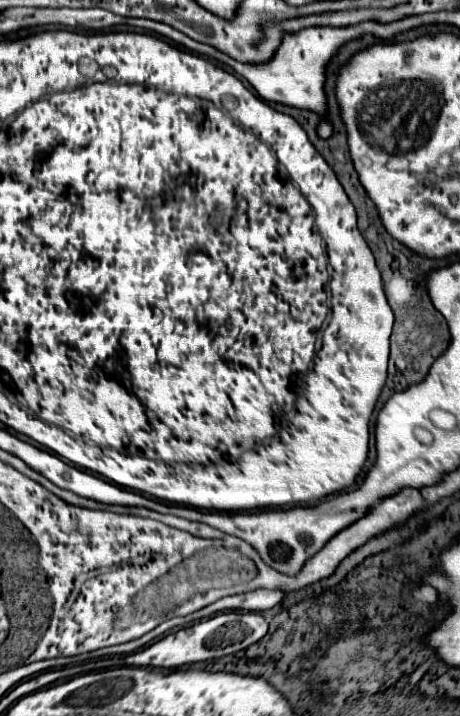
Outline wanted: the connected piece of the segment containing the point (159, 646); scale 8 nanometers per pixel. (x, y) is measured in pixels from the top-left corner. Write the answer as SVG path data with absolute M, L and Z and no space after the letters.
M223 612L213 618L201 620L199 624L181 628L179 632L171 632L161 640L149 644L147 648L126 655L123 660L127 666L151 666L151 668L175 668L191 662L221 658L247 646L259 642L267 634L267 622L257 612Z

